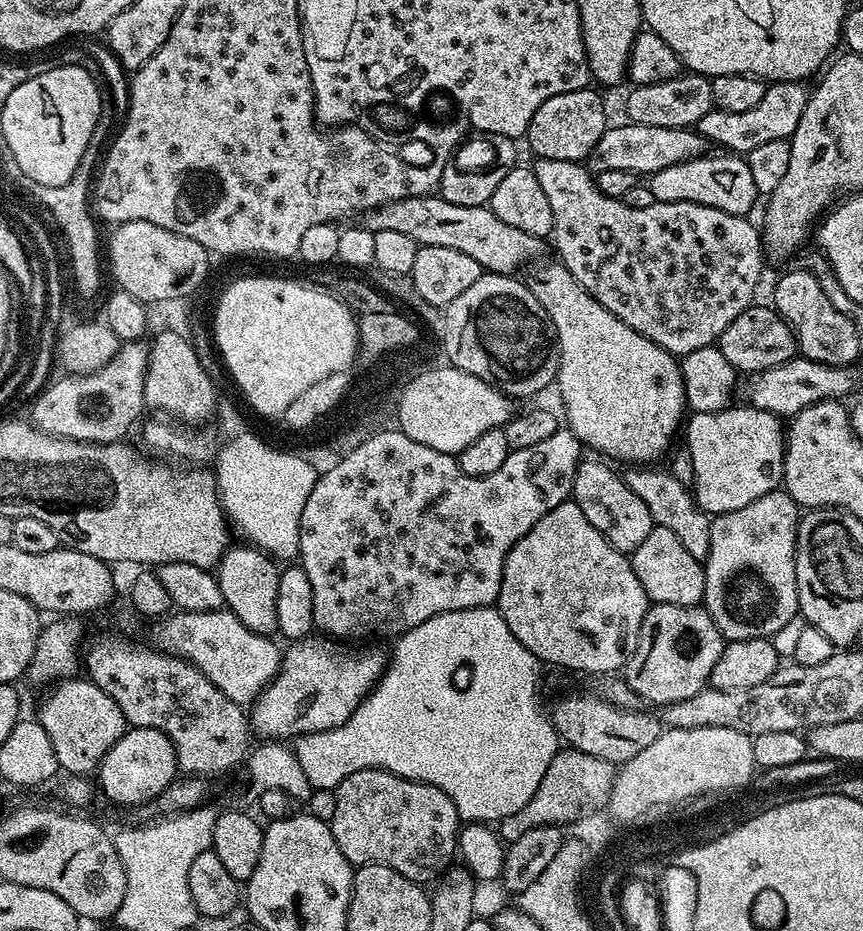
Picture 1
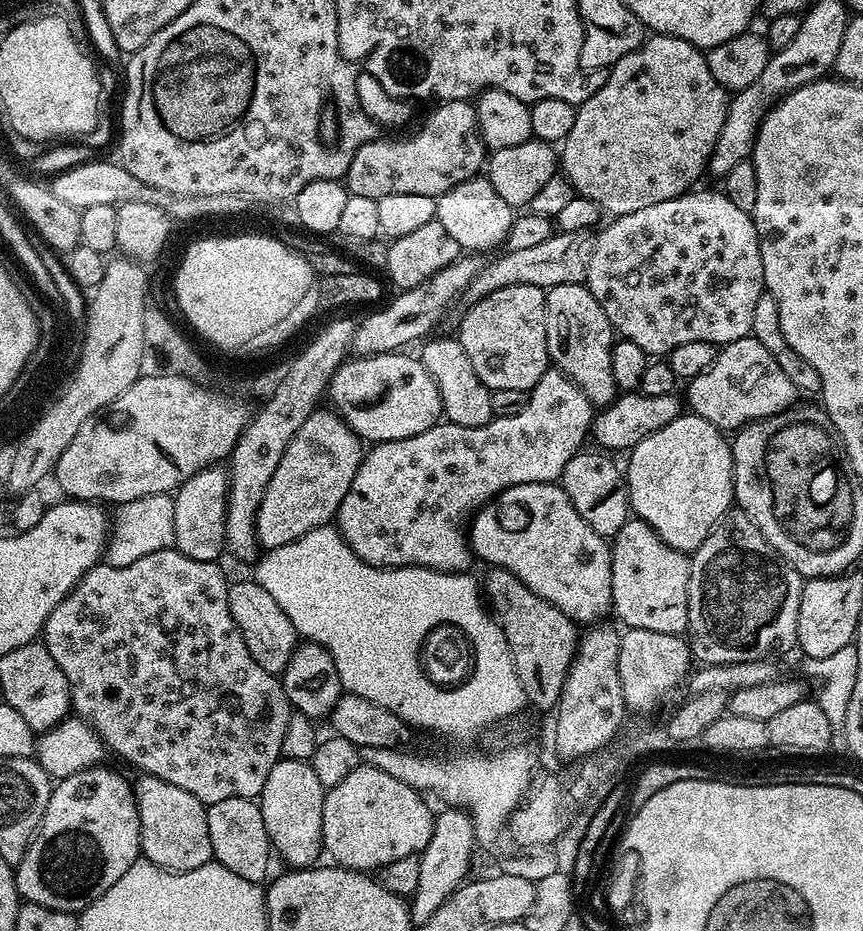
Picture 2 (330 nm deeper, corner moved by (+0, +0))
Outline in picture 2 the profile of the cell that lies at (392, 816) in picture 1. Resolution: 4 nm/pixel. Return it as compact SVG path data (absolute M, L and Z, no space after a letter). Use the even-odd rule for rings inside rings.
M361 762L348 777L338 782L338 786L325 791L322 806L323 851L332 855L333 865L369 874L375 873L375 868L388 868L407 856L415 857L424 851L432 833L434 812L428 809L424 800L427 799L416 789L406 786L406 782L398 782L398 778L386 774L386 770L378 770L370 763Z

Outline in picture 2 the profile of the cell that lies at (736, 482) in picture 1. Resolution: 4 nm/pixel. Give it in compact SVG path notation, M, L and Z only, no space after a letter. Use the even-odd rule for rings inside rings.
M682 414L678 418L674 418L674 422L670 422L670 426L662 426L662 430L654 430L654 434L650 434L650 438L642 438L642 442L638 442L627 453L626 459L628 459L628 468L626 466L628 503L631 511L634 513L635 519L644 520L648 523L658 534L658 538L662 538L662 542L666 542L666 546L670 546L674 550L685 554L695 552L696 548L702 546L702 542L712 533L712 527L720 519L728 515L730 509L733 507L732 446L729 437L721 429L714 427L710 422L706 422L706 418L698 418L691 414Z

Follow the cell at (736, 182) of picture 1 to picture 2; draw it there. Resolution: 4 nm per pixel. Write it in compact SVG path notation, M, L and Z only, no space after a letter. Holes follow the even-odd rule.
M659 34L649 35L644 43L638 46L638 50L618 58L618 62L612 65L608 72L606 82L602 82L600 89L590 98L586 98L584 104L577 107L574 127L571 128L570 134L566 134L563 145L558 152L558 164L562 169L562 175L571 184L575 195L584 196L590 202L596 203L601 213L608 215L609 212L609 217L612 218L634 214L634 210L654 206L654 202L666 202L670 198L683 196L685 192L695 185L692 183L700 175L705 175L708 160L711 158L715 143L718 142L718 136L722 133L723 124L726 122L729 99L729 93L715 81L714 75L712 75L710 67L707 65L705 53L701 49L695 48L693 44L686 42L682 38L661 36Z

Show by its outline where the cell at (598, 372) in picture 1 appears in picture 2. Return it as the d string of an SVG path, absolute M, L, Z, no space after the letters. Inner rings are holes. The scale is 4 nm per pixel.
M477 174L472 179L446 190L436 202L436 218L442 222L450 238L458 242L461 250L472 254L488 254L491 248L505 243L508 231L514 219L514 210L502 198L498 198L498 190L483 175Z

